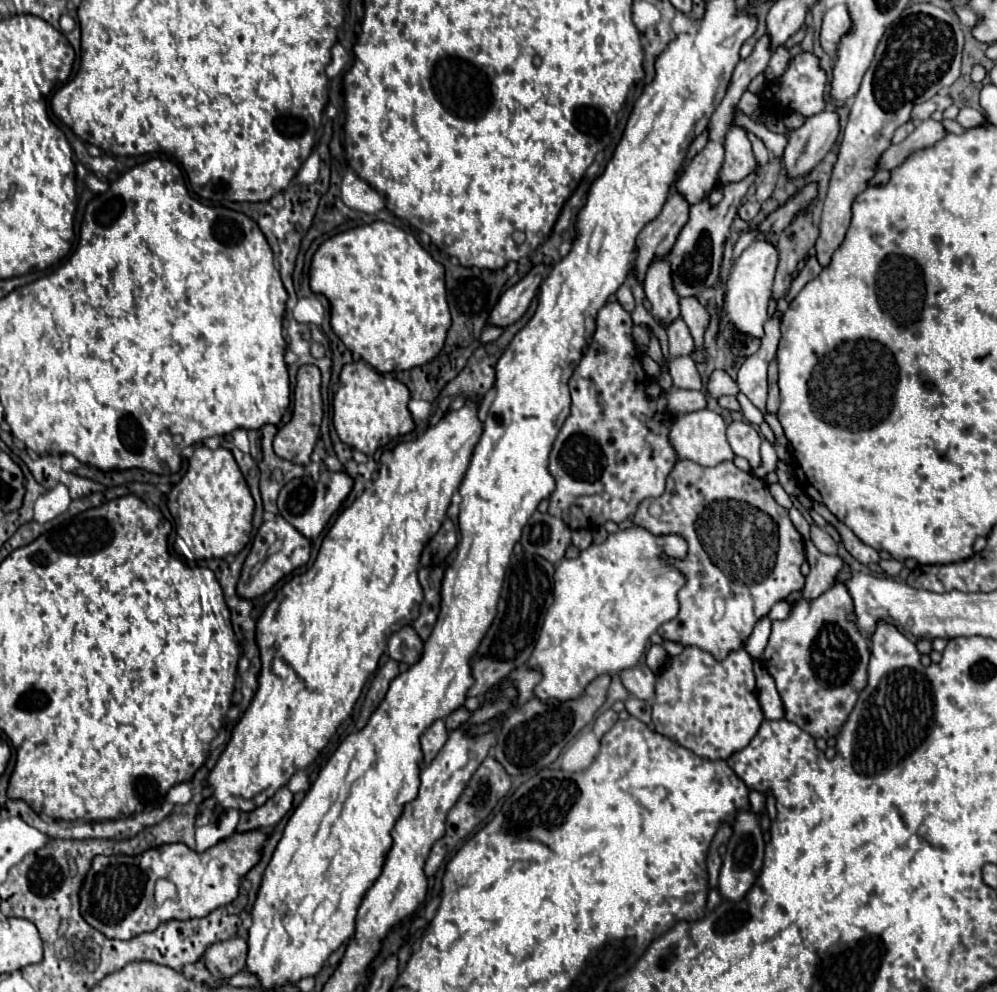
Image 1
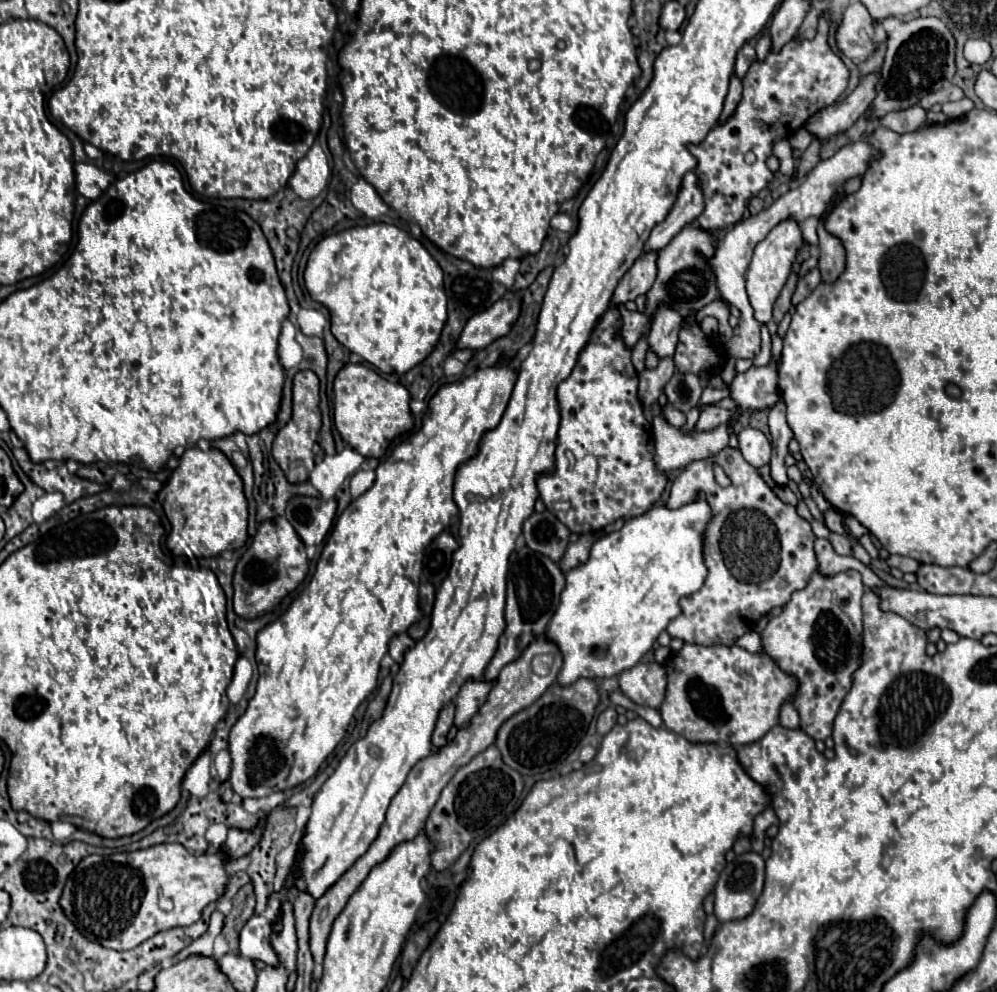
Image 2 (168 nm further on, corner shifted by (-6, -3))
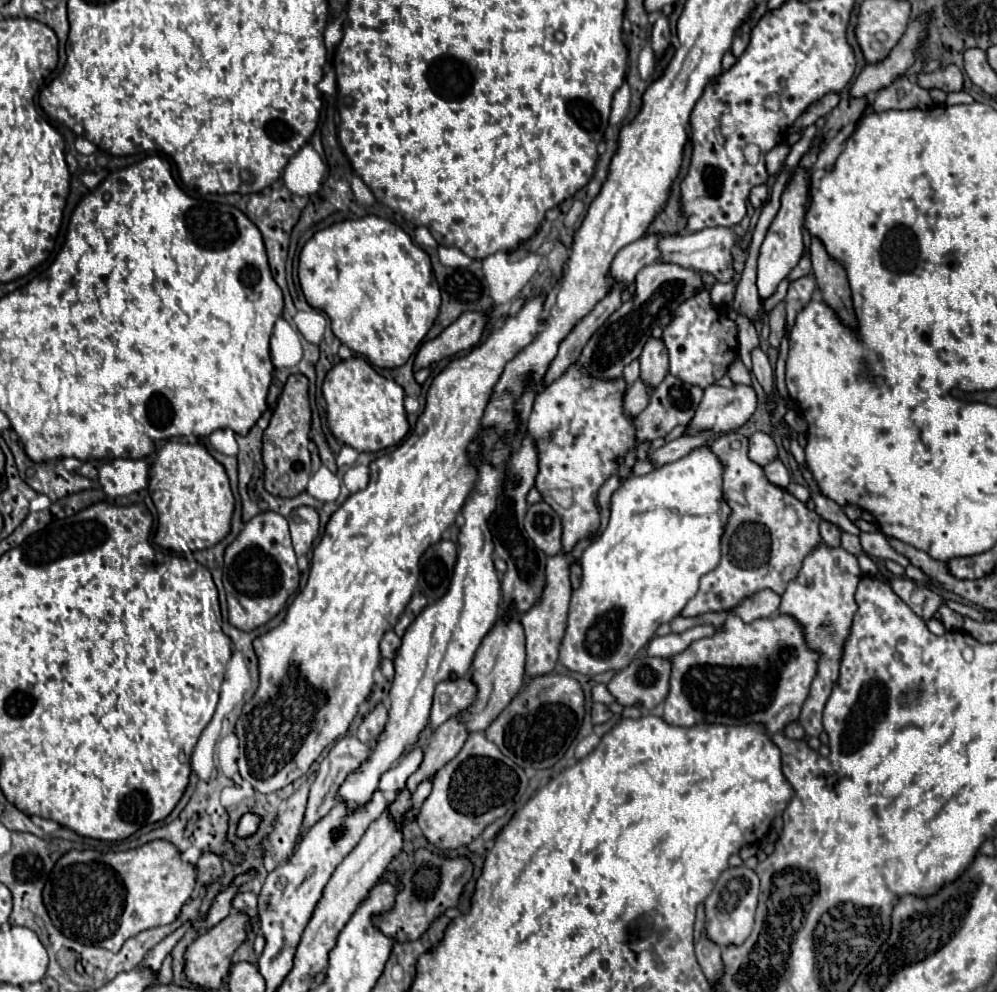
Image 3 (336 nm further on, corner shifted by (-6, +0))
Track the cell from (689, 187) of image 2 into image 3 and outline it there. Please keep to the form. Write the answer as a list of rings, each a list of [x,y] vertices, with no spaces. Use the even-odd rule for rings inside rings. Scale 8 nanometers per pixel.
[[[649,235],[649,237],[637,239],[635,243],[629,243],[627,247],[623,247],[617,253],[617,257],[611,263],[613,285],[609,289],[613,289],[617,283],[631,285],[635,281],[635,275],[639,273],[639,269],[655,263],[657,259],[659,259],[657,235]]]

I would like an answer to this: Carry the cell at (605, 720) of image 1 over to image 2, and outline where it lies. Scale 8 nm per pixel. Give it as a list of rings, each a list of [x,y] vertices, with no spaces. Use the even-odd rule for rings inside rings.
[[[615,708],[603,710],[603,712],[599,714],[599,718],[597,718],[597,734],[599,734],[599,736],[605,736],[605,734],[615,726],[615,722],[617,722],[617,712],[615,712]]]

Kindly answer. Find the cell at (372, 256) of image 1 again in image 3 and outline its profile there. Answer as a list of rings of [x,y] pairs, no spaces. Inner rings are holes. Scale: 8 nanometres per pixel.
[[[377,215],[317,231],[301,249],[299,285],[307,303],[329,315],[337,339],[383,369],[401,367],[417,351],[441,305],[429,255],[401,227]]]

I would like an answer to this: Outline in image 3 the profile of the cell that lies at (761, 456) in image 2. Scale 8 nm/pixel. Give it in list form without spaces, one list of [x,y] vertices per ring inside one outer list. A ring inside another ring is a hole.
[[[761,431],[751,435],[751,439],[749,439],[749,457],[751,457],[751,461],[755,461],[757,465],[765,467],[767,463],[775,461],[777,455],[779,455],[777,453],[777,445],[775,445],[771,435],[761,433]]]

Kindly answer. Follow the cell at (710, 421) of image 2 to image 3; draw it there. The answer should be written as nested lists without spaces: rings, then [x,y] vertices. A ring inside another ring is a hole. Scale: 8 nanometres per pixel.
[[[711,431],[701,433],[701,435],[693,435],[693,437],[683,435],[683,437],[675,439],[675,441],[665,443],[665,445],[663,445],[663,447],[659,447],[655,453],[649,453],[649,455],[647,455],[647,459],[649,459],[651,463],[655,463],[657,467],[667,465],[667,463],[673,463],[673,461],[677,461],[679,457],[687,455],[691,449],[705,445],[711,437],[713,437],[713,433],[711,433]]]

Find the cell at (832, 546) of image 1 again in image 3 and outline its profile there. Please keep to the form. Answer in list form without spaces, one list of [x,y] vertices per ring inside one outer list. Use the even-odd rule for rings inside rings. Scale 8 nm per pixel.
[[[843,533],[841,535],[841,547],[845,551],[849,551],[851,555],[861,555],[863,549],[861,549],[861,543],[859,543],[859,537],[851,535],[851,533]]]

